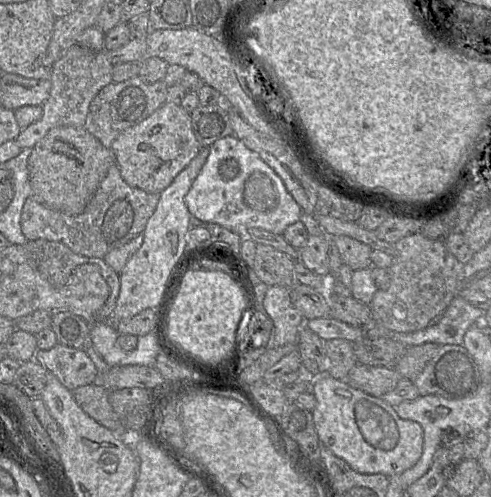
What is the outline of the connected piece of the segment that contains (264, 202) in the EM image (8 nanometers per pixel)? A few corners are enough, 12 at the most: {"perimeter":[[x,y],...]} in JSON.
{"perimeter":[[233,134],[186,194],[197,219],[242,237],[283,234],[303,212]]}

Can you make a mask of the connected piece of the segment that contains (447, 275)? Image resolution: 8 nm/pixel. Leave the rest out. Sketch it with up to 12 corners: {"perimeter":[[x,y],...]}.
{"perimeter":[[421,232],[395,243],[369,304],[398,332],[430,325],[467,285],[467,264]]}

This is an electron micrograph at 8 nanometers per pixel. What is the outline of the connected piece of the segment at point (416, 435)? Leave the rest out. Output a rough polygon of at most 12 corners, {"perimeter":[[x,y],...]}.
{"perimeter":[[316,377],[321,444],[355,471],[398,476],[422,426],[381,397]]}

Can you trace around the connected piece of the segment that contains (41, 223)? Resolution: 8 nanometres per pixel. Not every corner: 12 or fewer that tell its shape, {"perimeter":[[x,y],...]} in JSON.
{"perimeter":[[113,164],[82,213],[27,198],[28,241],[89,258],[143,233],[160,193],[130,186]]}

